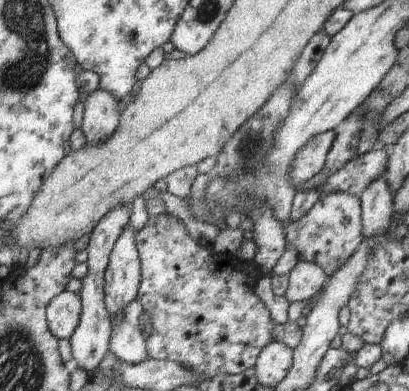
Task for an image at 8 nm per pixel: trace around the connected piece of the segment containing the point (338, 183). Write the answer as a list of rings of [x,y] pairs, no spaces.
[[[389,147],[376,151],[373,149],[351,159],[322,184],[319,196],[323,197],[337,191],[359,196],[369,184],[387,174],[389,153]]]

